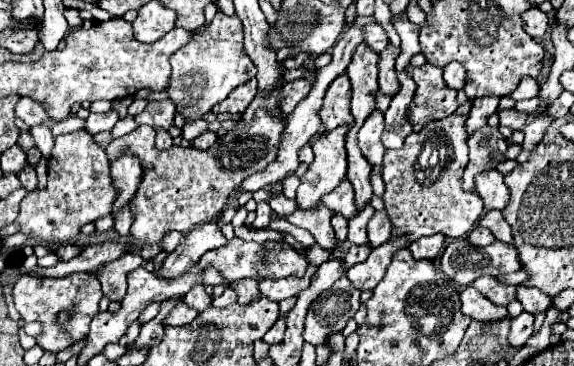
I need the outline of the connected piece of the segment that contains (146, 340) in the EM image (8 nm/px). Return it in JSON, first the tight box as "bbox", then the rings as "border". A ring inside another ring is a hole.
{"bbox":[135,298,183,347],"border":[[[175,298],[175,300],[167,300],[167,302],[163,302],[161,304],[161,310],[159,310],[159,314],[157,316],[144,323],[141,326],[139,336],[135,341],[135,345],[137,346],[148,346],[152,347],[159,344],[163,339],[164,328],[161,322],[164,318],[171,312],[171,308],[175,308],[177,306],[177,302],[181,302],[183,298]]]}

